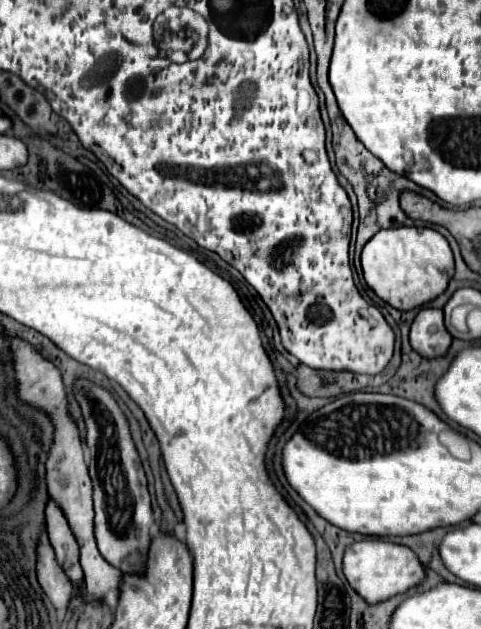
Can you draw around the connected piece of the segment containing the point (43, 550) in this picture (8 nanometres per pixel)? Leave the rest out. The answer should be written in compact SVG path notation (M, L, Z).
M47 532L39 536L39 544L37 544L37 580L45 590L45 594L51 598L55 608L67 608L73 592L73 582L57 564Z

